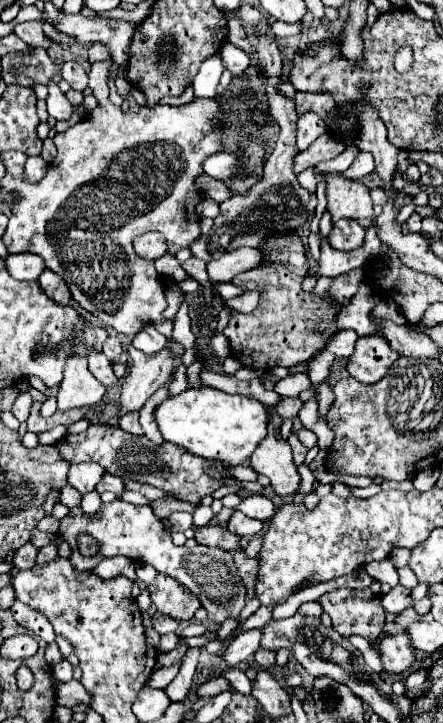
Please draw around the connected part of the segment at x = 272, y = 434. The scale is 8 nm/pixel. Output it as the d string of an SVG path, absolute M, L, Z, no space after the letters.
M271 414L269 434L253 452L249 466L271 480L271 488L279 498L293 500L301 478L291 458L291 446L279 436L279 426L281 418L277 414Z

